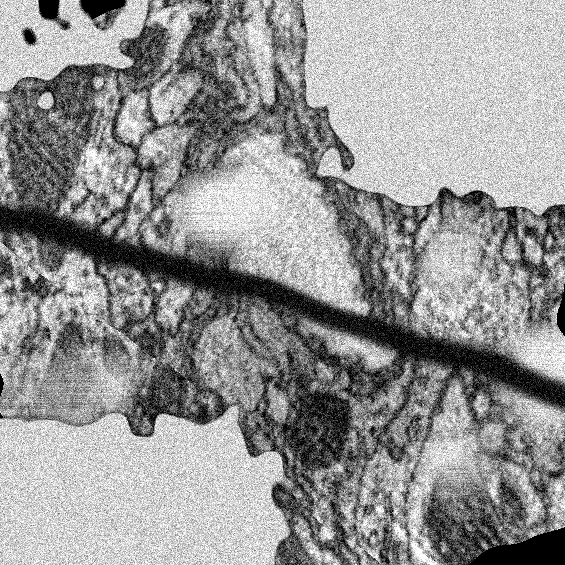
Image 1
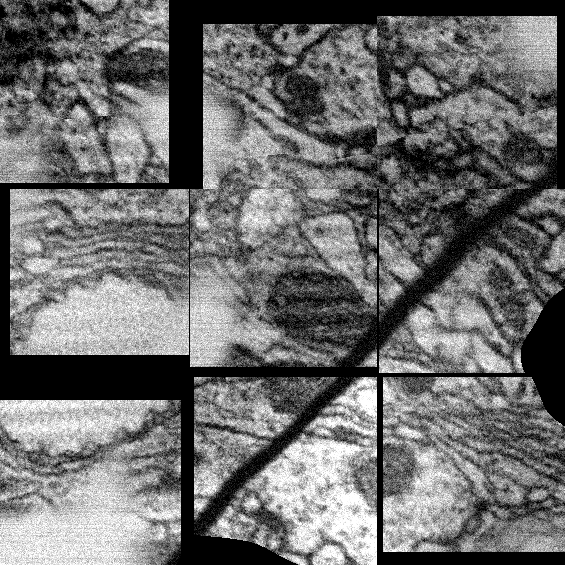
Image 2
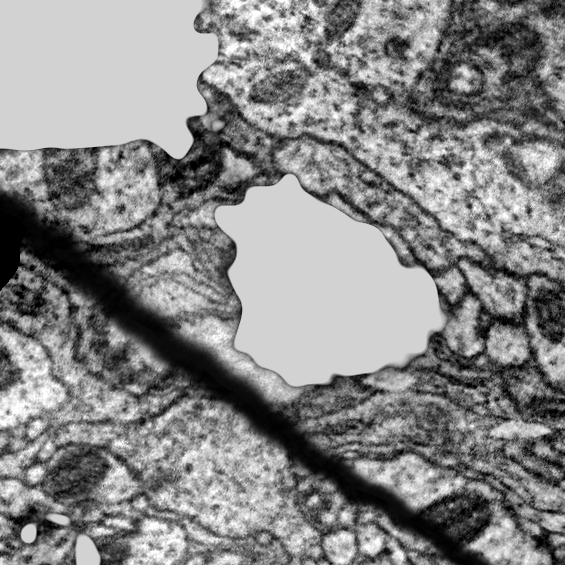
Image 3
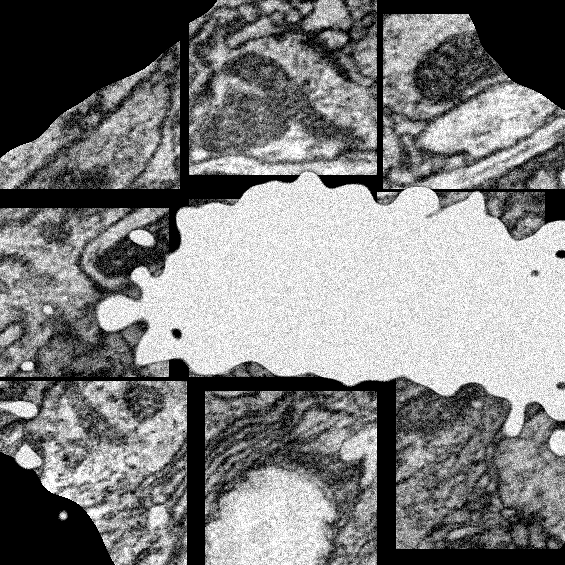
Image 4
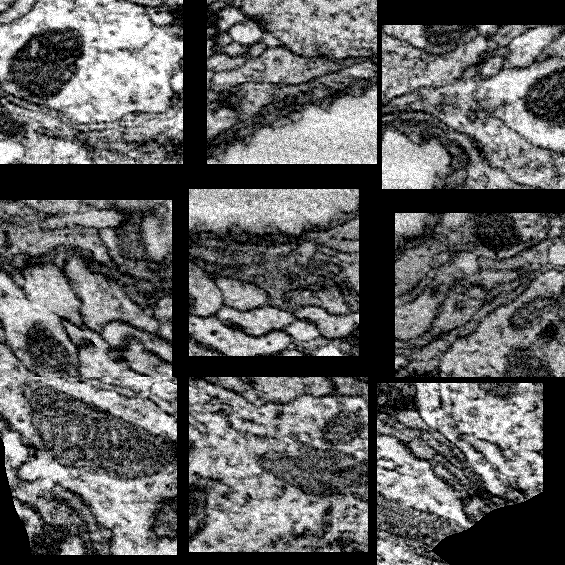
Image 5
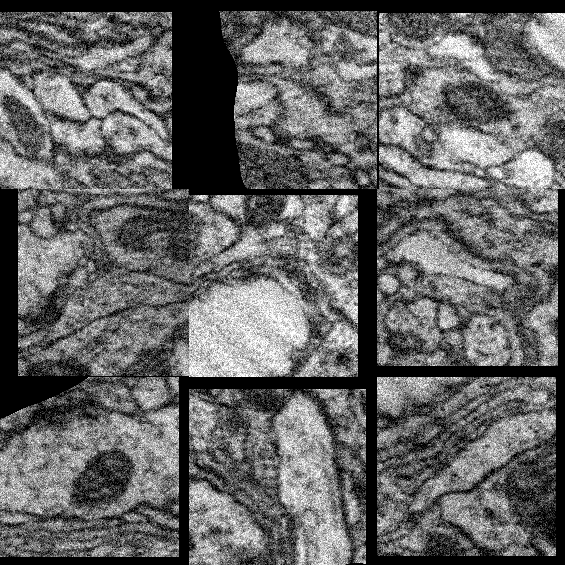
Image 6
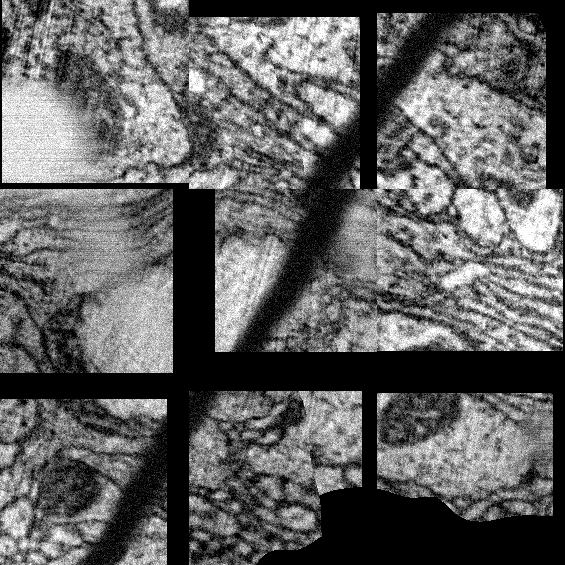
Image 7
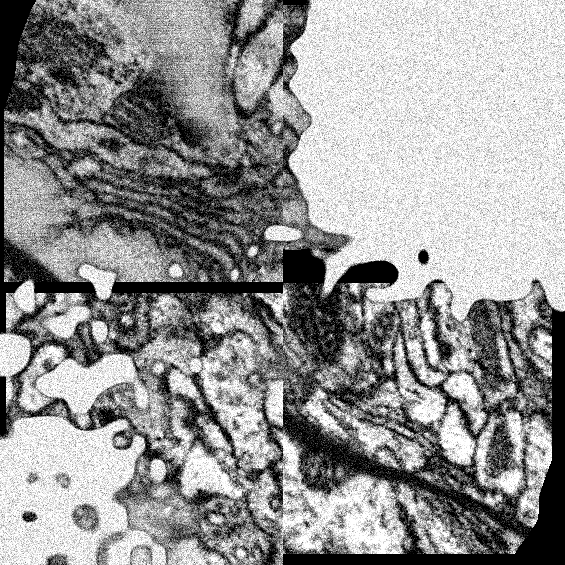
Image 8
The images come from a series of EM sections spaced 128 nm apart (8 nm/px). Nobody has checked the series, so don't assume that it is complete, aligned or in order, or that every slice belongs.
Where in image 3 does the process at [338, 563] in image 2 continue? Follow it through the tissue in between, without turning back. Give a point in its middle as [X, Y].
[372, 539]

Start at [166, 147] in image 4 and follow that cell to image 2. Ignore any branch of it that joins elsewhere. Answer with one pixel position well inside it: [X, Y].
[290, 37]

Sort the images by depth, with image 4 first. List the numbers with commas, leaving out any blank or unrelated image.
4, 2, 8, 6, 7, 3, 5, 1

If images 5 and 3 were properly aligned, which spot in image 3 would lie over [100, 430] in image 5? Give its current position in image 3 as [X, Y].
[524, 178]

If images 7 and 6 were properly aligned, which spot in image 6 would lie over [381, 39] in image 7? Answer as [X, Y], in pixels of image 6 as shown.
[467, 290]

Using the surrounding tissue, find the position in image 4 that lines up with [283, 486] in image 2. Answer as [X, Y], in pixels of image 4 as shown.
[527, 478]

